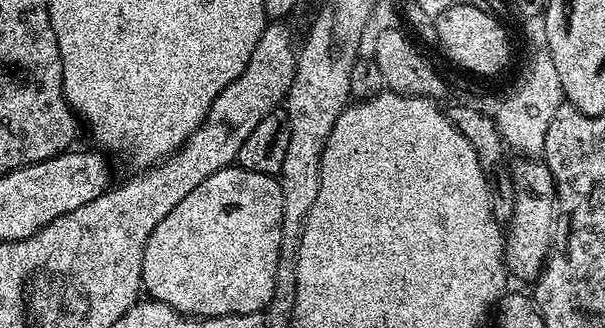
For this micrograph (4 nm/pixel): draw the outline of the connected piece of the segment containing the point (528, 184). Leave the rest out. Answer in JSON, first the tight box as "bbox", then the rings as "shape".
{"bbox":[504,159,556,283],"shape":[[[522,159],[512,169],[514,175],[514,210],[504,229],[506,267],[511,278],[533,283],[548,264],[550,244],[556,241],[556,194],[548,167],[538,159]]]}

